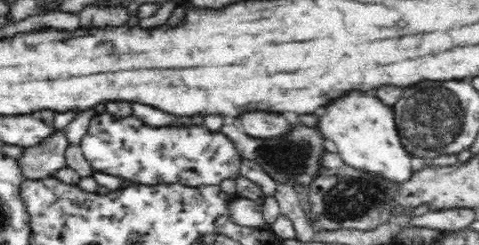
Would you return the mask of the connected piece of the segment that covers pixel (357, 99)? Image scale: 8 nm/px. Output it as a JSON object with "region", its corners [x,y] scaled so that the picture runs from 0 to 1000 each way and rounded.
{"region":[[[733,384],[729,400],[712,400],[712,416],[695,416],[695,433],[683,441],[683,465],[670,473],[666,514],[678,563],[687,563],[704,596],[708,629],[729,678],[785,710],[825,751],[839,751],[862,727],[871,653],[833,563],[820,449],[791,400],[762,384]]]}

